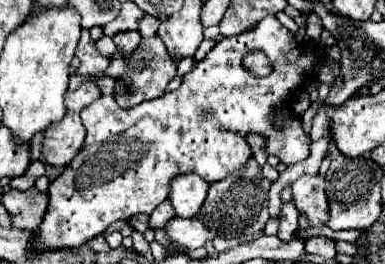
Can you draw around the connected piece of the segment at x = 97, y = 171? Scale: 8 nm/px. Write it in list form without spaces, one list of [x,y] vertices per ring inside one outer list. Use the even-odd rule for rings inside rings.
[[[267,16],[267,20],[259,22],[255,30],[221,38],[217,46],[189,72],[183,76],[183,84],[155,98],[151,102],[143,102],[135,108],[123,110],[117,106],[113,96],[101,96],[81,112],[83,126],[87,130],[87,138],[79,154],[71,160],[71,164],[63,170],[63,174],[49,184],[49,208],[43,224],[35,230],[37,248],[75,248],[81,246],[85,240],[99,236],[107,230],[107,226],[121,218],[131,218],[135,214],[151,214],[169,194],[169,182],[179,174],[195,172],[205,182],[213,184],[225,180],[231,174],[237,174],[245,168],[247,160],[253,156],[253,148],[247,142],[249,134],[261,134],[265,138],[265,152],[267,156],[277,156],[283,164],[299,164],[309,158],[311,136],[301,128],[301,120],[297,116],[283,120],[281,126],[275,126],[275,114],[287,108],[289,94],[295,94],[297,88],[315,76],[317,62],[323,58],[315,46],[299,44],[295,34],[287,30],[275,16]],[[261,50],[271,62],[275,62],[271,74],[267,76],[253,76],[245,66],[243,58],[253,52]],[[291,50],[299,50],[301,56],[297,62],[289,62],[287,54]],[[209,108],[211,116],[201,116],[201,110]]]

